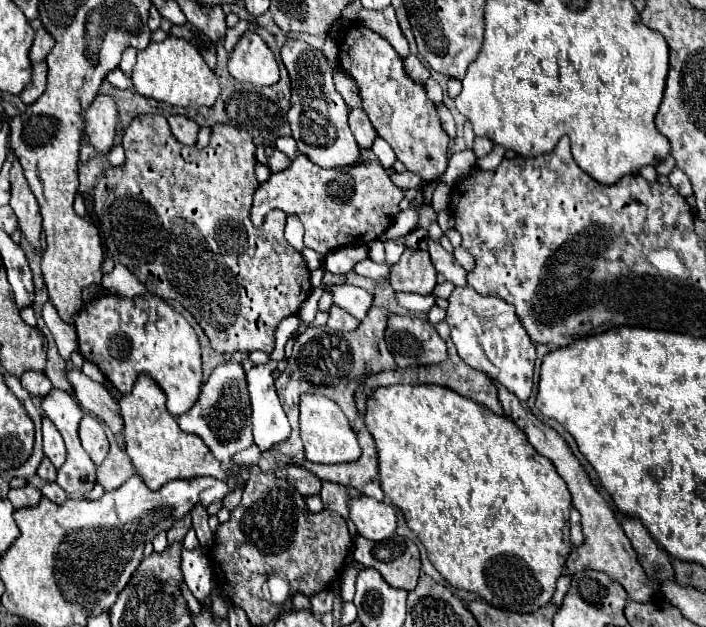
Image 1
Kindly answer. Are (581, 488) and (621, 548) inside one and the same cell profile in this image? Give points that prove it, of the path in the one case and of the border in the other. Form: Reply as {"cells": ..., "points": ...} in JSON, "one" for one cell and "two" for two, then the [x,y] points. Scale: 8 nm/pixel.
{"cells":"one","points":[[603,517]]}

